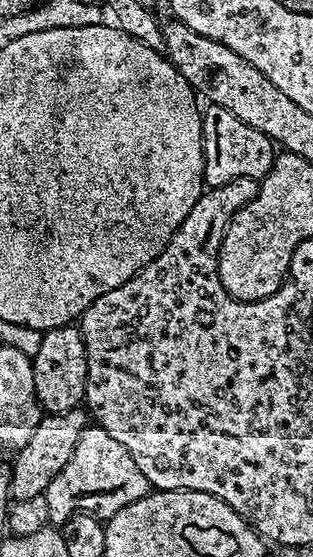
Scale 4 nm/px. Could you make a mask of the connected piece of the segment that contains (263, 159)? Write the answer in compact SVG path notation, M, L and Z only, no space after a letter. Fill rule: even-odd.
M208 105L201 114L201 148L203 149L203 181L208 187L229 184L229 180L253 178L262 180L273 168L277 147L265 132L249 128L249 124L237 120L233 112Z

